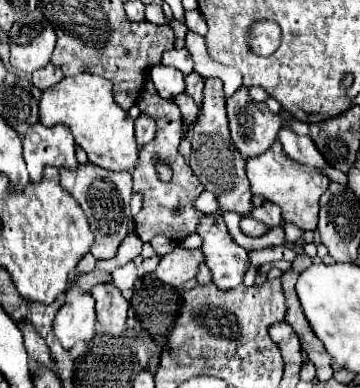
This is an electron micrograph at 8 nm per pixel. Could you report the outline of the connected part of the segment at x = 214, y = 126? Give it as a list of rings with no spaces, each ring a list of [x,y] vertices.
[[[205,78],[205,92],[203,92],[203,106],[197,116],[197,122],[191,130],[191,156],[189,164],[193,172],[199,176],[205,190],[213,192],[219,198],[221,210],[235,210],[239,214],[249,214],[251,204],[251,190],[247,184],[247,172],[245,172],[245,160],[237,152],[237,148],[231,142],[229,136],[229,122],[225,112],[225,96],[223,96],[223,82],[219,78]]]

